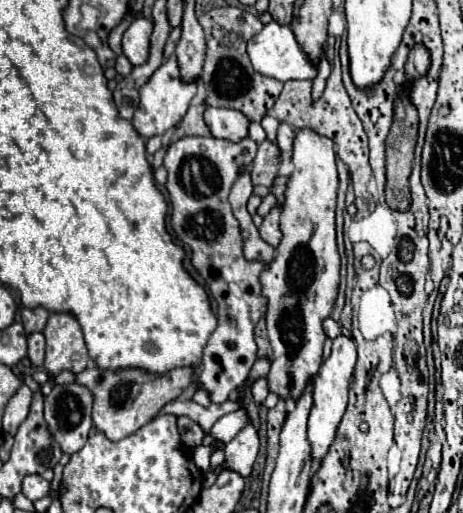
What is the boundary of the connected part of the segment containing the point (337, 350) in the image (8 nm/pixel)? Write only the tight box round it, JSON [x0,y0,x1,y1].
[309,336,357,458]

